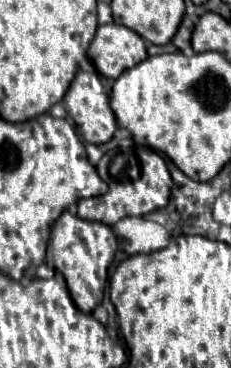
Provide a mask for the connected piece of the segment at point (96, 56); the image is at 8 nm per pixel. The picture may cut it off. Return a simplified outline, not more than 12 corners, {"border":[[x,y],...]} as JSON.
{"border":[[97,29],[87,55],[101,75],[117,79],[147,49],[133,29]]}

